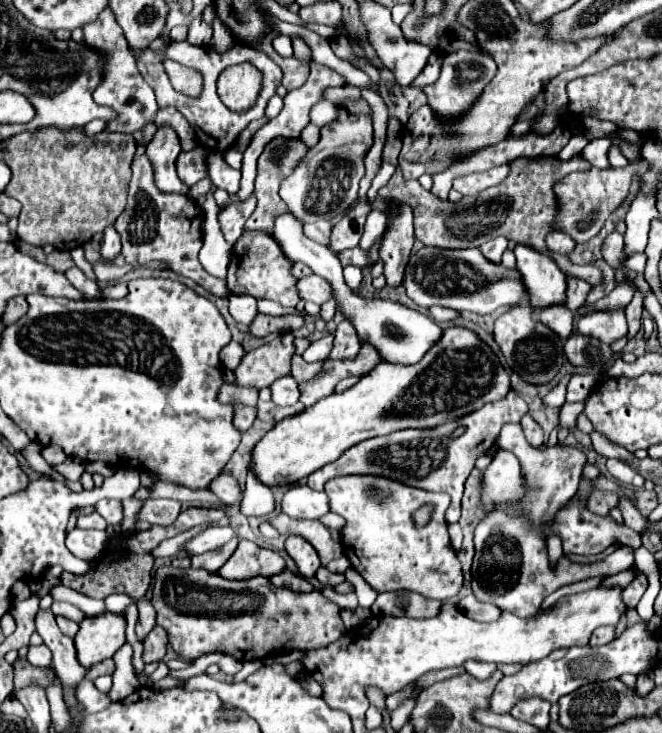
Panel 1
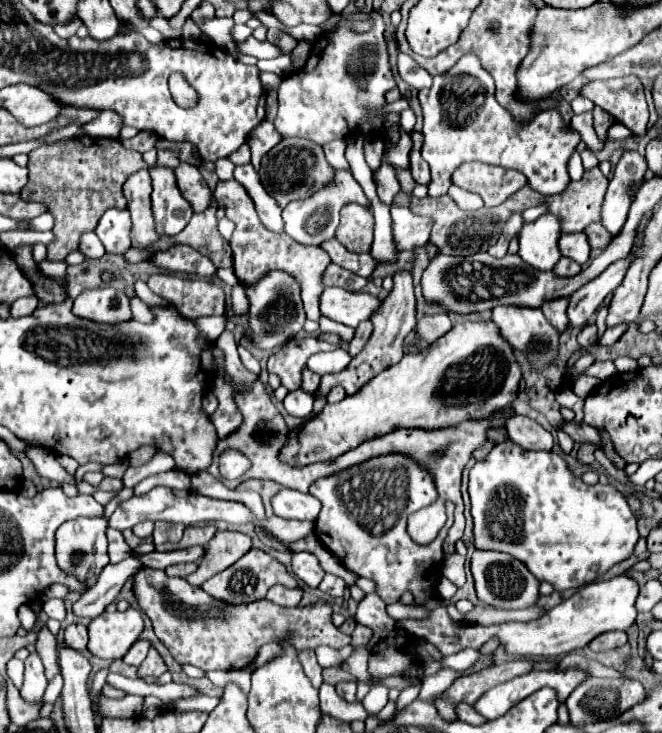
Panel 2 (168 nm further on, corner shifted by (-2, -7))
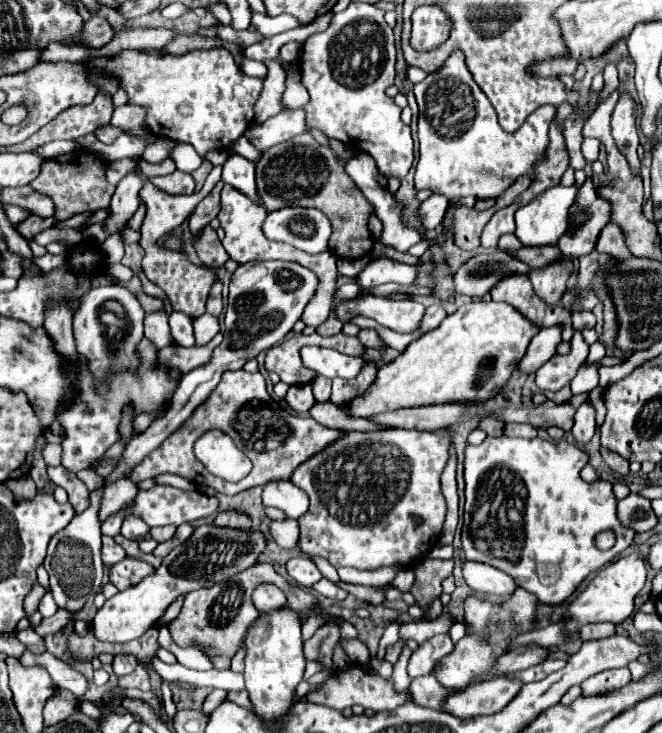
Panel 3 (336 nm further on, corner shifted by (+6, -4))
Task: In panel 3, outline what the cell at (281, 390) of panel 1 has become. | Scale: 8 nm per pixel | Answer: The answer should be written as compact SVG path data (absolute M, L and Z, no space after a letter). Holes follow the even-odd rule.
M292 385L288 395L286 395L288 405L298 413L298 415L308 415L308 411L314 407L316 399L312 395L310 385Z

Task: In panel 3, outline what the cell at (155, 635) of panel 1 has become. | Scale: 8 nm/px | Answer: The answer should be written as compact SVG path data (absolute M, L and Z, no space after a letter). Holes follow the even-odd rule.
M138 665L130 675L126 677L120 677L118 679L118 685L128 689L128 687L136 687L136 689L142 689L142 691L148 691L150 689L150 677L146 673L146 669L142 665Z

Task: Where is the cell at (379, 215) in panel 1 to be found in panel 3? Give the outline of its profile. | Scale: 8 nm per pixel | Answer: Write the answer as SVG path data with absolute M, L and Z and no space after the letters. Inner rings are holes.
M352 1L346 11L332 17L326 31L304 43L300 65L302 83L310 93L310 103L304 107L308 127L342 141L352 151L370 153L382 175L406 177L414 163L414 141L410 127L400 119L400 107L384 93L396 75L396 41L384 21L384 11Z

